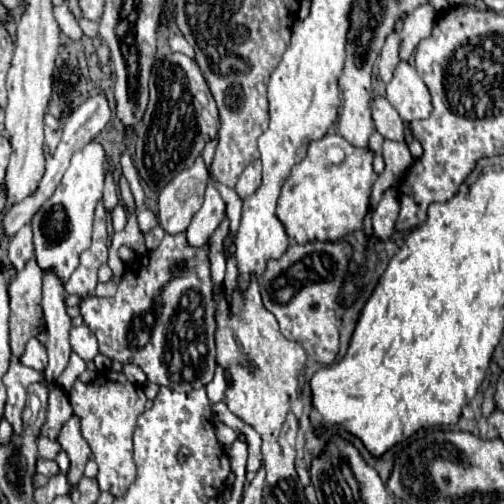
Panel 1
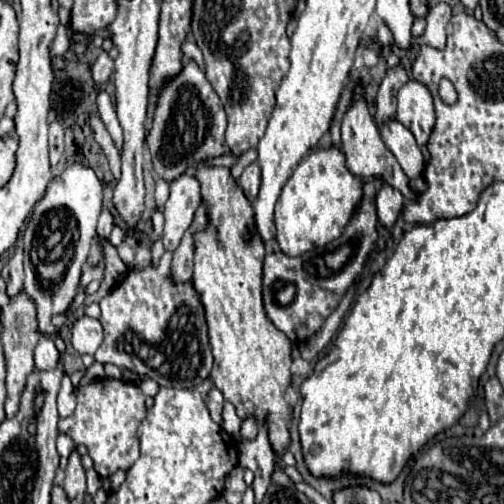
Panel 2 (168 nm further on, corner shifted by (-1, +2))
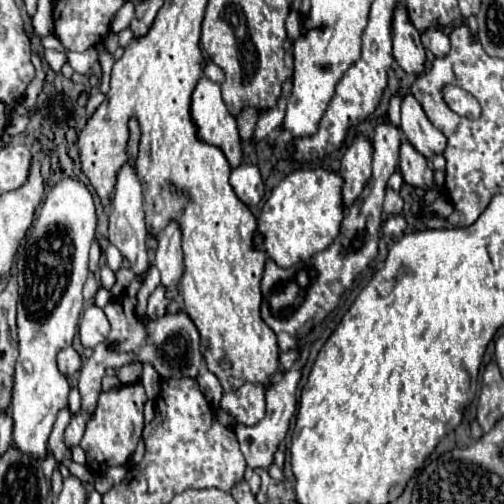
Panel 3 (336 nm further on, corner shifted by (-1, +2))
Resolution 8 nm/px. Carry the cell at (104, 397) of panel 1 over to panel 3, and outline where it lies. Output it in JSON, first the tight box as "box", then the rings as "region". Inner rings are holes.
{"box":[80,384,146,476],"region":[[[130,384],[108,392],[100,392],[96,408],[92,412],[92,418],[86,422],[86,430],[80,442],[80,448],[86,452],[86,466],[92,474],[104,476],[108,468],[124,466],[130,460],[144,428],[144,402],[146,394],[142,384]]]}

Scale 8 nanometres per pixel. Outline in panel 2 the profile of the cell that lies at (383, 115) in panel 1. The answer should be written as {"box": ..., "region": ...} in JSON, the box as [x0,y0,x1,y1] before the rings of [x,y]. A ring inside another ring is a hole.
{"box":[380,120,426,178],"region":[[[392,120],[382,126],[380,134],[386,148],[394,154],[408,178],[418,178],[424,174],[426,162],[418,144],[414,142],[414,136],[410,134],[410,130],[406,130],[406,126],[402,126],[398,120]]]}

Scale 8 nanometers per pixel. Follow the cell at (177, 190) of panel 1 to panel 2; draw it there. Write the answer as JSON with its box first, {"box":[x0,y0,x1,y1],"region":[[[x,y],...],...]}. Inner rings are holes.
{"box":[162,176,200,252],"region":[[[180,176],[170,186],[170,198],[164,208],[164,232],[162,244],[166,250],[174,252],[194,220],[194,212],[200,206],[200,184],[194,176]]]}

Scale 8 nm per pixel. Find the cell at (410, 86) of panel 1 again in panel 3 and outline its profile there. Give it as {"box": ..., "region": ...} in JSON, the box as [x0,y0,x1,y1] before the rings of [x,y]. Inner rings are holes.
{"box":[400,94,446,158],"region":[[[406,94],[402,100],[400,128],[410,144],[426,158],[442,154],[446,148],[446,136],[428,120],[422,104],[412,94]]]}

